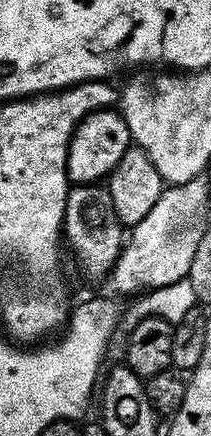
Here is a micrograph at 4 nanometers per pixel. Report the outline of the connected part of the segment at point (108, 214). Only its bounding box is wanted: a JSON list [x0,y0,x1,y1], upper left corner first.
[62,183,126,281]

